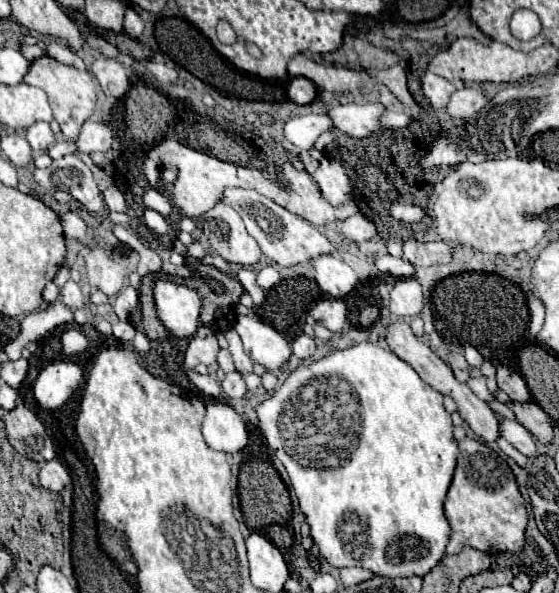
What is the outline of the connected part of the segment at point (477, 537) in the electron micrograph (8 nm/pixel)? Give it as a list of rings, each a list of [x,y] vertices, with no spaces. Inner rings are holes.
[[[465,438],[459,442],[459,462],[445,500],[445,518],[451,526],[447,554],[457,554],[463,546],[497,554],[503,550],[517,552],[525,544],[527,510],[521,498],[511,468],[499,458],[497,452],[479,440]]]

